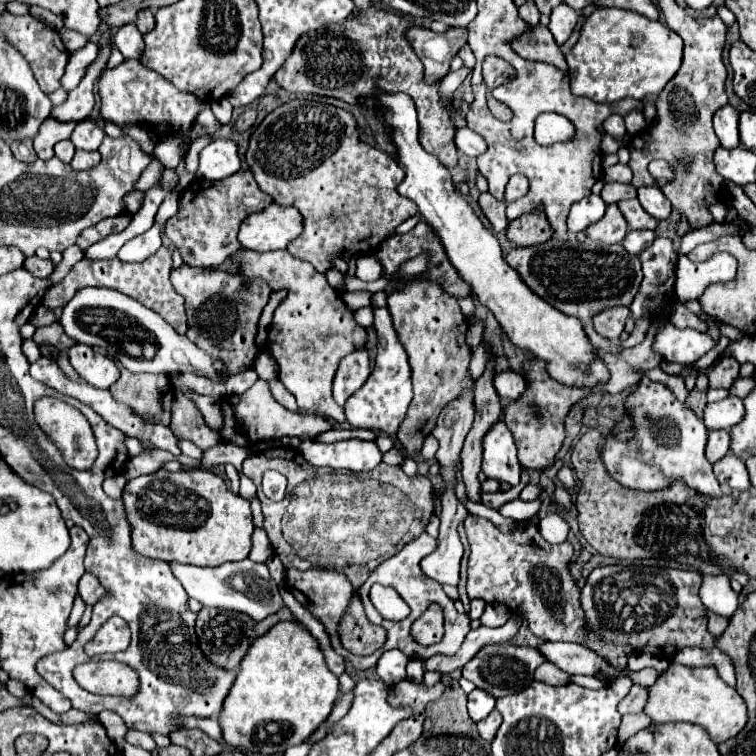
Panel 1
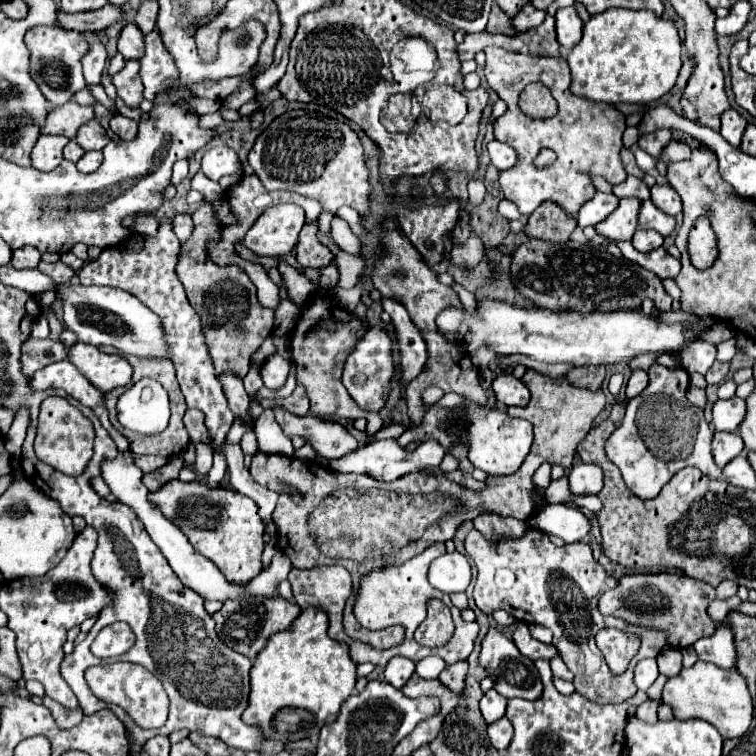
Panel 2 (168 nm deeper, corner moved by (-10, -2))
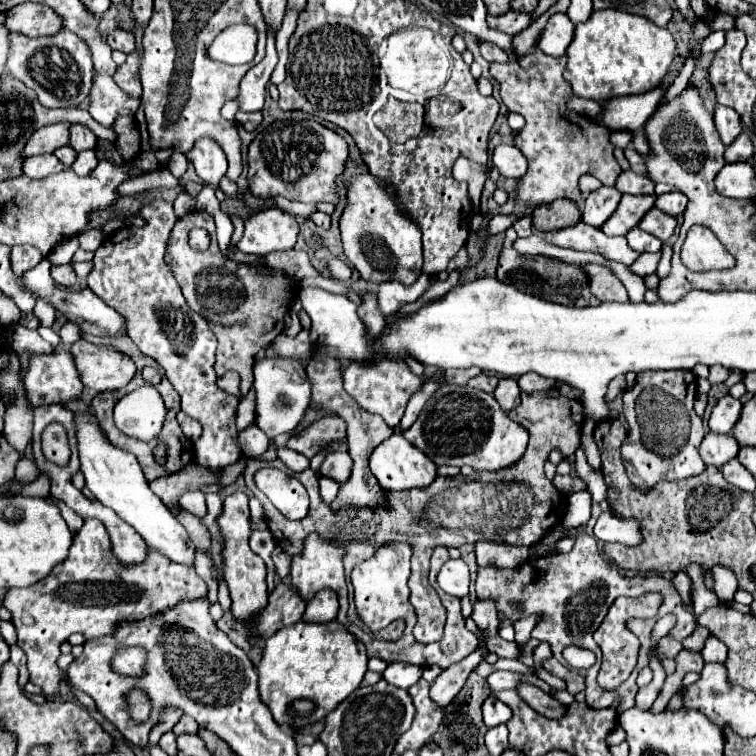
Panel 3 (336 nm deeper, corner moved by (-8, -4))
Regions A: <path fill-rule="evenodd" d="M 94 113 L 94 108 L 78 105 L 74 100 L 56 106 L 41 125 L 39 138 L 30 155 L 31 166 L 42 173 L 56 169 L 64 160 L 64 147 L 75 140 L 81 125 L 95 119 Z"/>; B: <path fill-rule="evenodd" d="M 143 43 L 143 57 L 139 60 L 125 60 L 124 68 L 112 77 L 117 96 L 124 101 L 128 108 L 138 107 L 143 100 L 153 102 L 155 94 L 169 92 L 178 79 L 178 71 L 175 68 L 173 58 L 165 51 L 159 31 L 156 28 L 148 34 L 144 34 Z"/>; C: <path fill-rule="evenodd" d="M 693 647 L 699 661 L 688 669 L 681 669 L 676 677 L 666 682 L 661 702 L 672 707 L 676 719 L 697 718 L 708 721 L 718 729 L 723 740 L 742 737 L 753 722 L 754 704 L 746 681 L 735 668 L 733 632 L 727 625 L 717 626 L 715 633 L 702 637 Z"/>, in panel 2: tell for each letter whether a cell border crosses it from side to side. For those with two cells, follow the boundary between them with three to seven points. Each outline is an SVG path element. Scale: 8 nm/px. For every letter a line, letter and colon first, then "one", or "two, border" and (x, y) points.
A: two, border (40, 133), (62, 135), (70, 140)
B: two, border (139, 60), (138, 77), (142, 84), (143, 99)
C: two, border (699, 661), (712, 662), (721, 668), (734, 668)

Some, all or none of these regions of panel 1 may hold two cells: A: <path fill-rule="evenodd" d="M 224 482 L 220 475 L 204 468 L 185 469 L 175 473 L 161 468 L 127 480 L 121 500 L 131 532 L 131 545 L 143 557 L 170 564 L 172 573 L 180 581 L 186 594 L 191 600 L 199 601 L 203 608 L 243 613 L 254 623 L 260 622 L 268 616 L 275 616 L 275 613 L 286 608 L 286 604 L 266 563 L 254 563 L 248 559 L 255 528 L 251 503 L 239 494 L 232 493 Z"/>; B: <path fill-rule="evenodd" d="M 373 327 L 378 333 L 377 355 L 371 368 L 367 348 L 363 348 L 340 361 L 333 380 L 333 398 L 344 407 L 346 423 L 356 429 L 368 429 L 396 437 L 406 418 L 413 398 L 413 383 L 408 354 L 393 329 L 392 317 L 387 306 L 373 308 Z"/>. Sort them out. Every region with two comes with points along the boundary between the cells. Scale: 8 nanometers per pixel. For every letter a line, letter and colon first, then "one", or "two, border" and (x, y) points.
A: two, border (247, 558), (227, 561), (216, 566), (201, 566), (175, 561), (168, 563)
B: two, border (372, 368), (367, 379), (345, 401), (343, 406)

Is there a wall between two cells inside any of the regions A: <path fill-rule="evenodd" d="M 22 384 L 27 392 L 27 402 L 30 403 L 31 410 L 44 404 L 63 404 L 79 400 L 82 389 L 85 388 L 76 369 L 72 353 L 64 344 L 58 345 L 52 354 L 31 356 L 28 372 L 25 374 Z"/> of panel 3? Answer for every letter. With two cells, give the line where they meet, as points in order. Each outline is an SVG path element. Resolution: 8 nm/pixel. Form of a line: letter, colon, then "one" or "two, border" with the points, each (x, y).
A: one

